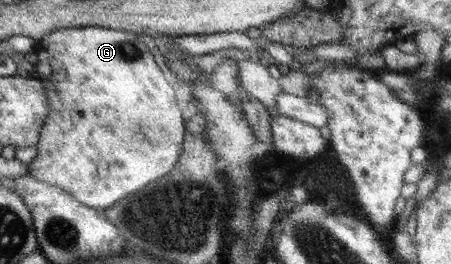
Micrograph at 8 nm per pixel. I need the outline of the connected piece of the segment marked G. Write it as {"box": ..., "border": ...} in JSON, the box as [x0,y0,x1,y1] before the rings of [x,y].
{"box":[25,27,184,211],"border":[[[85,27],[85,28],[62,28],[50,30],[42,40],[38,41],[38,46],[34,50],[38,55],[38,60],[34,64],[34,78],[42,84],[44,95],[46,95],[47,109],[43,123],[38,129],[38,142],[35,144],[36,154],[28,164],[28,171],[25,172],[32,178],[45,182],[50,186],[57,186],[67,192],[74,200],[82,206],[93,208],[98,211],[104,210],[111,204],[117,202],[131,192],[140,191],[150,182],[168,174],[172,171],[178,161],[178,156],[182,152],[184,125],[180,117],[180,108],[174,97],[175,88],[166,83],[160,68],[156,66],[152,54],[148,48],[137,40],[136,34],[129,31],[118,31],[110,28]]]}

